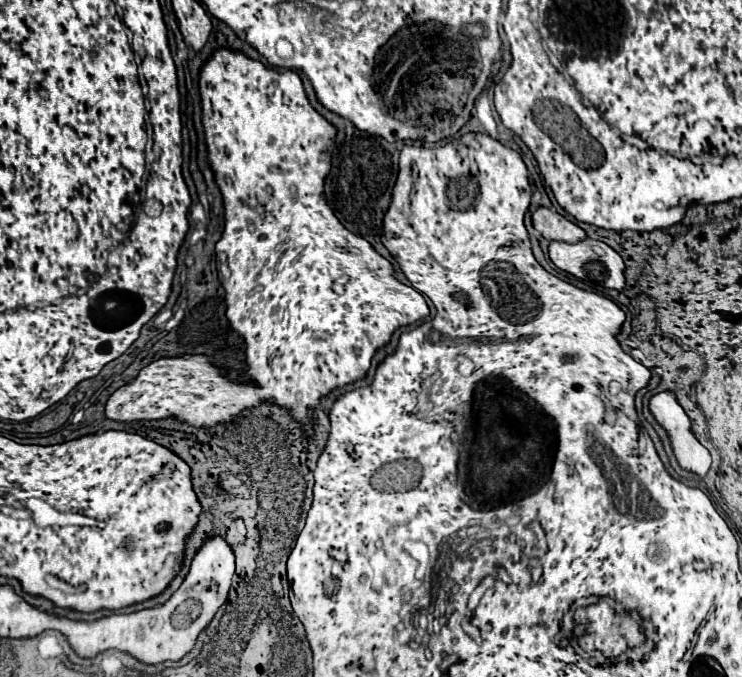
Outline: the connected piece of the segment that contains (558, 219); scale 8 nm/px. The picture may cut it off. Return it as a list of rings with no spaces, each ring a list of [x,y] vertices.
[[[537,208],[533,212],[533,226],[549,242],[561,240],[561,242],[575,244],[587,238],[583,228],[579,228],[575,222],[567,220],[565,216],[561,216],[557,210],[551,208]]]

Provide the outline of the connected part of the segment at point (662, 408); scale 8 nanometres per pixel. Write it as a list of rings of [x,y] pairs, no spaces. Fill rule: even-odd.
[[[665,390],[653,394],[649,400],[649,410],[665,428],[679,466],[697,476],[705,476],[711,468],[711,452],[693,434],[691,418],[677,402],[675,392]]]

